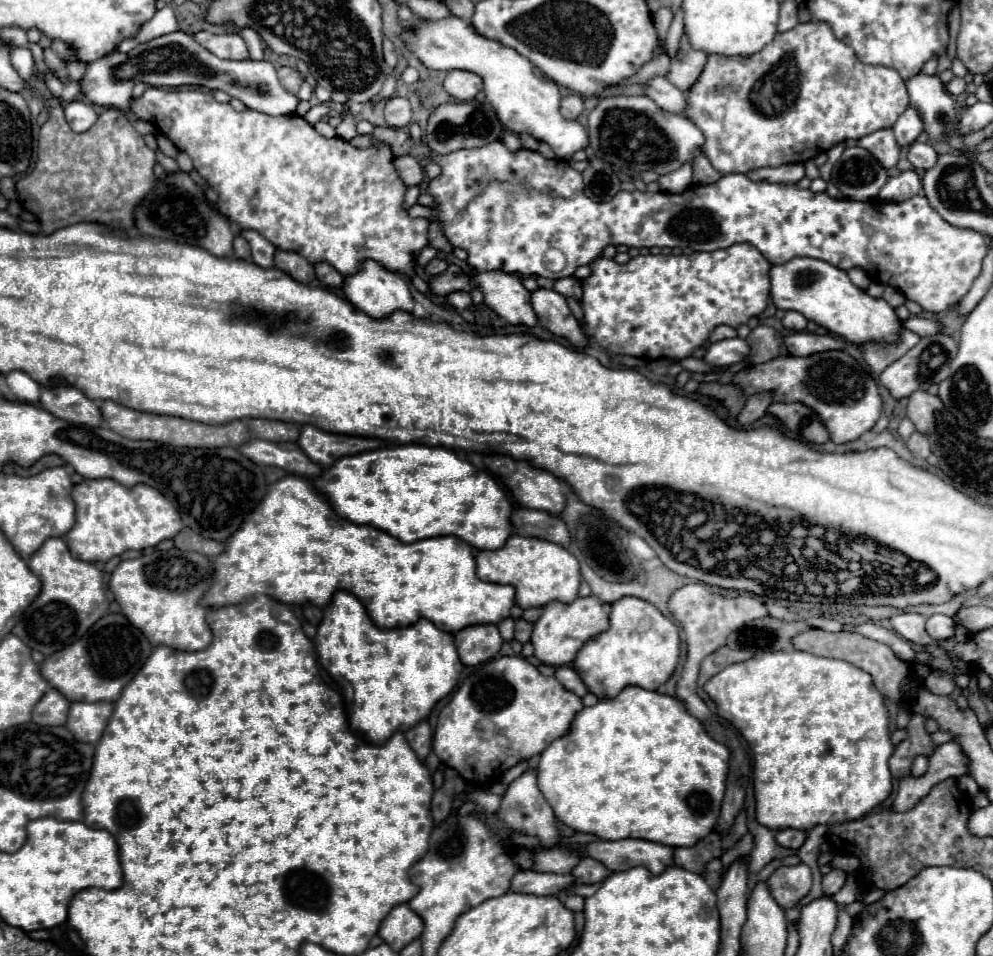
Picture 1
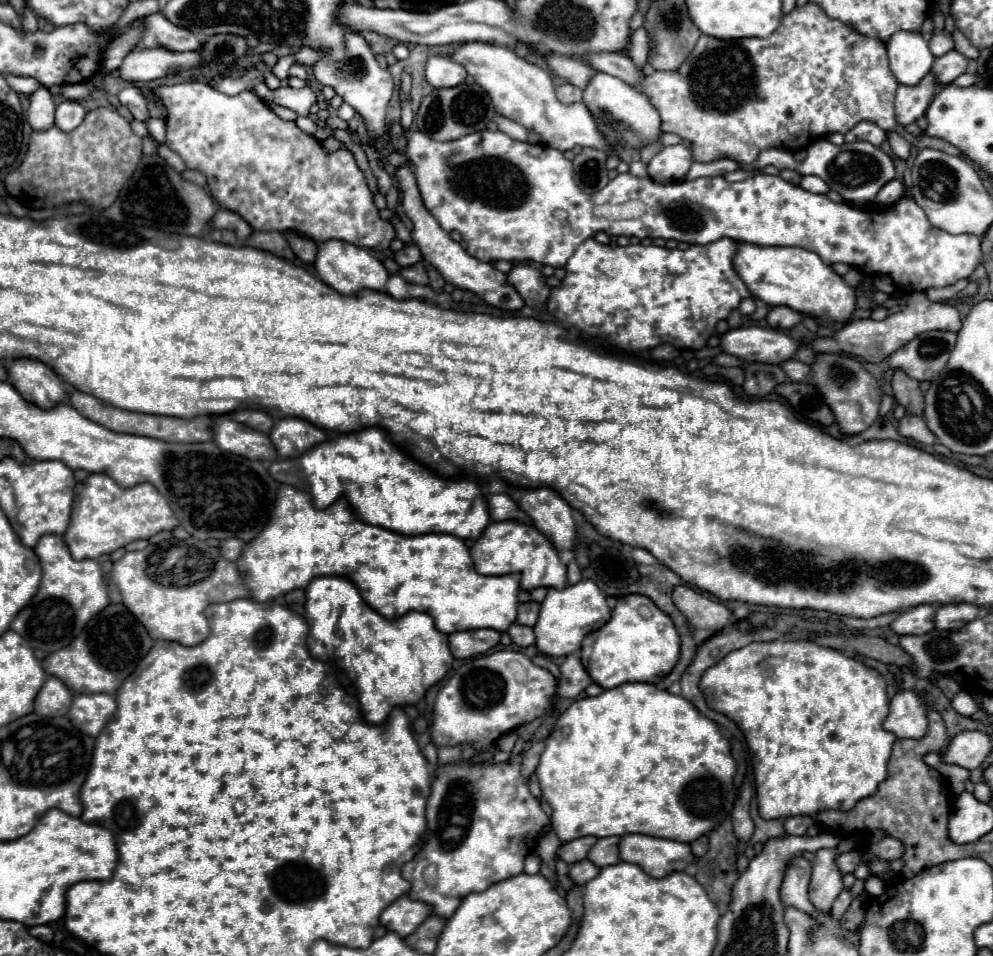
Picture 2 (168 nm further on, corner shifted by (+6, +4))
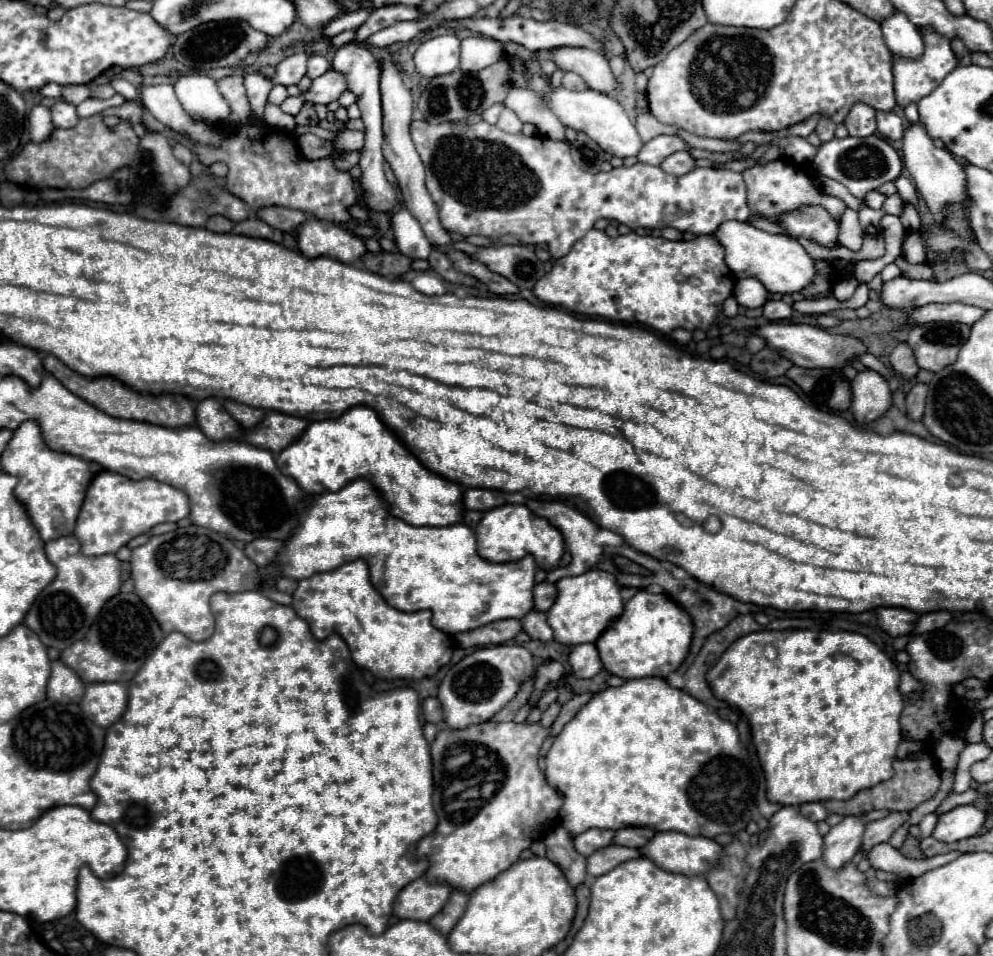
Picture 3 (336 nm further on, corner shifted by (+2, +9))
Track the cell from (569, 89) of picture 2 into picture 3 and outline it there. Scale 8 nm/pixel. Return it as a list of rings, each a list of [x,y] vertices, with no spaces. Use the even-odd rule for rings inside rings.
[[[564,73],[564,77],[562,77],[562,87],[566,87],[566,89],[576,89],[576,91],[584,91],[584,89],[588,89],[588,85],[586,85],[586,81],[578,75],[578,73]]]

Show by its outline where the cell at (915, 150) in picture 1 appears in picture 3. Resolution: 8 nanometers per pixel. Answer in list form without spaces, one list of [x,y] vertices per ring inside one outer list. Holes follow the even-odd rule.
[[[876,111],[876,123],[878,123],[878,133],[886,139],[894,141],[894,139],[900,139],[904,133],[904,123],[894,113]]]

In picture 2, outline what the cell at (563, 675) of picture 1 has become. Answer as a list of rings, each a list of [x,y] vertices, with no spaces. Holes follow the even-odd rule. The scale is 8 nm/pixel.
[[[572,654],[568,656],[560,666],[560,684],[558,684],[558,696],[560,698],[576,698],[580,692],[584,692],[586,686],[592,684],[588,672],[584,670],[580,656]]]

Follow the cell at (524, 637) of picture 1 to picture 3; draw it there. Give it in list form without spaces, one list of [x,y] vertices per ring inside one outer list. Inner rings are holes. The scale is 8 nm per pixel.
[[[542,581],[534,587],[534,605],[538,611],[548,611],[556,599],[556,583]]]

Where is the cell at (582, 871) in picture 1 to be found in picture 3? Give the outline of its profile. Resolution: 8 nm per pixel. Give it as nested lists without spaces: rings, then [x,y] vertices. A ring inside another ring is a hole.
[[[624,827],[620,831],[616,831],[614,843],[616,845],[624,845],[624,847],[644,847],[650,839],[654,837],[654,831],[650,833],[650,829],[646,827]]]

